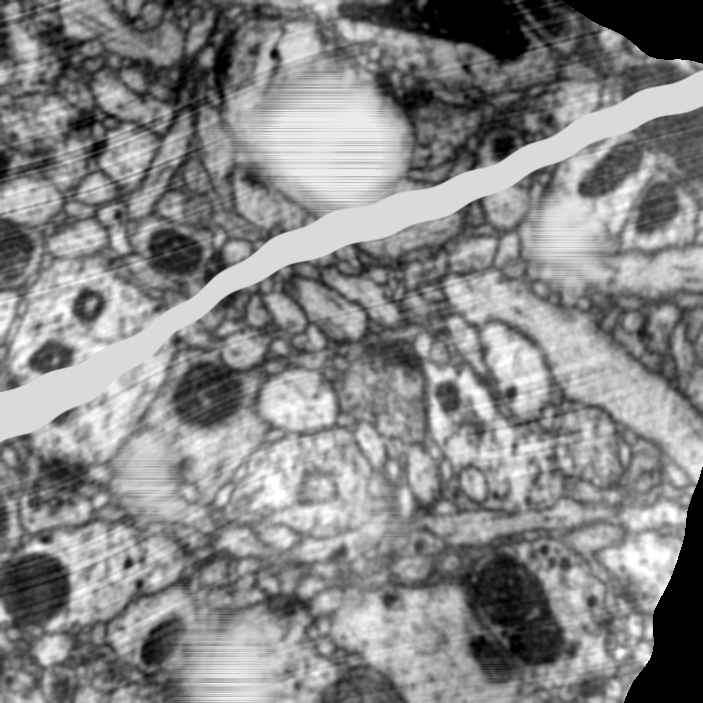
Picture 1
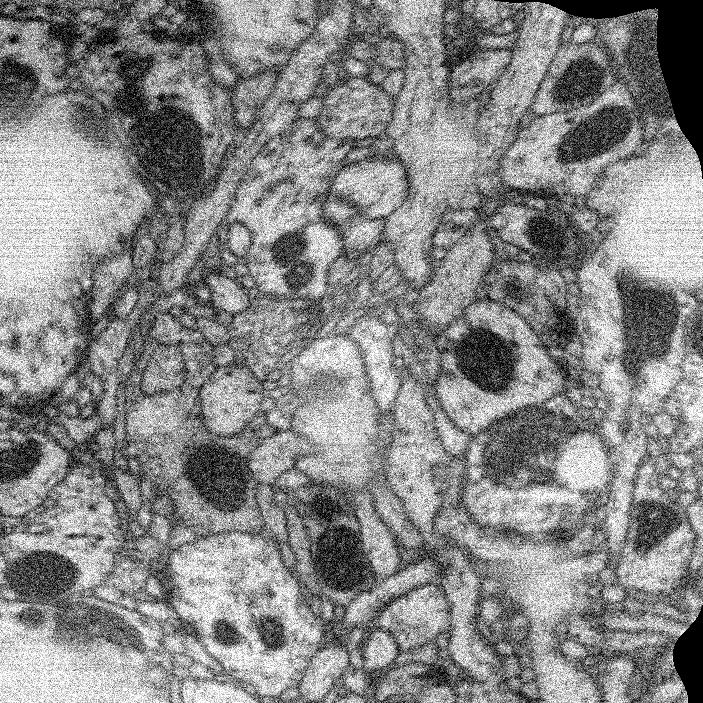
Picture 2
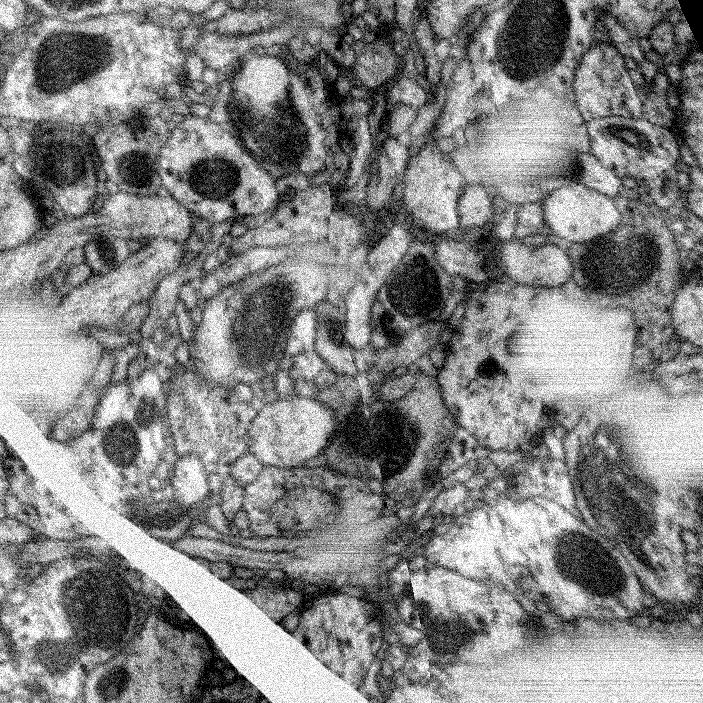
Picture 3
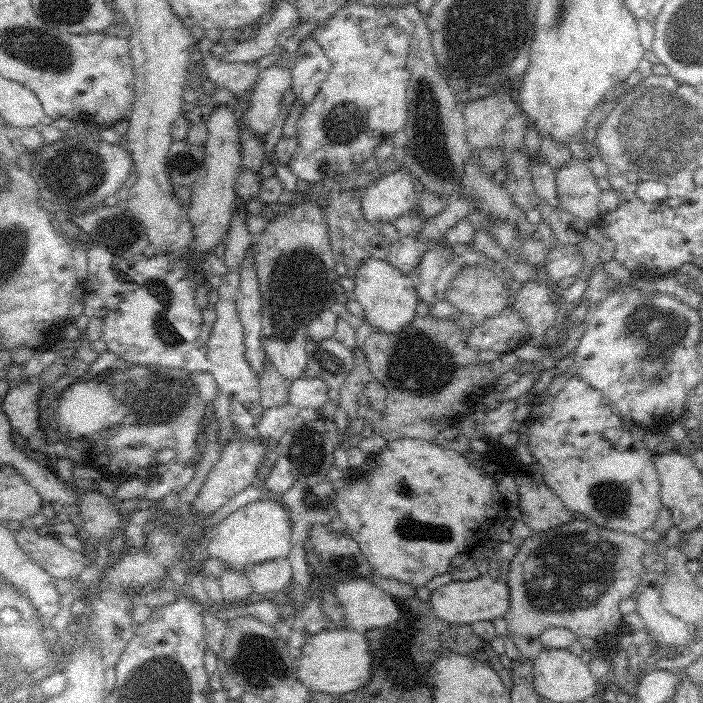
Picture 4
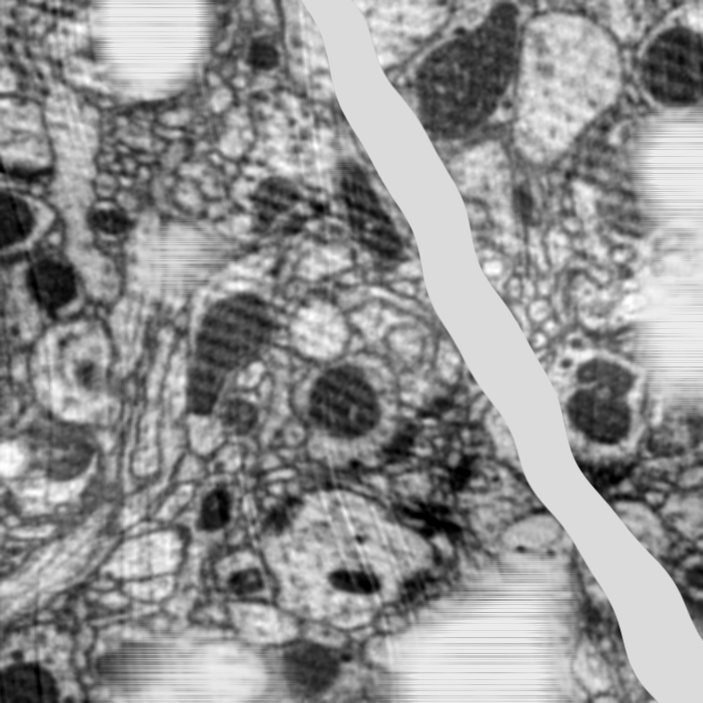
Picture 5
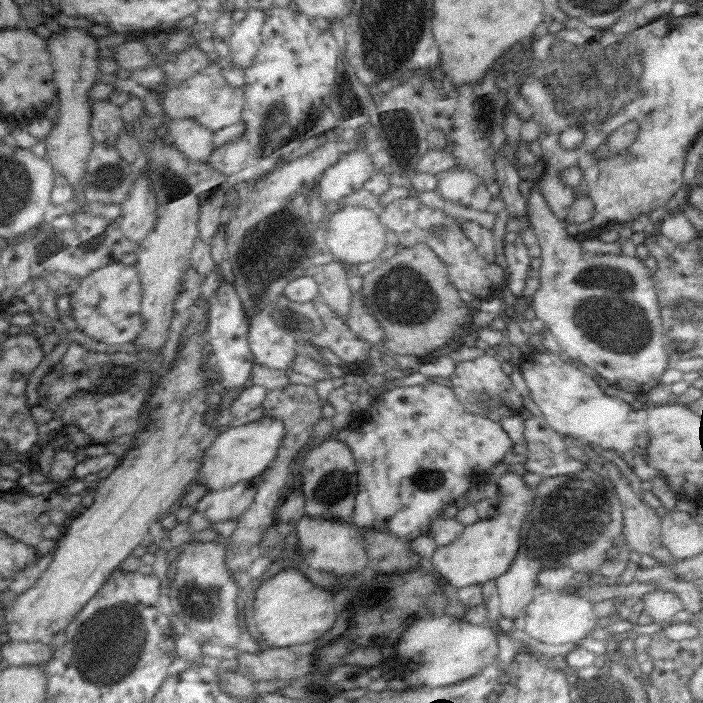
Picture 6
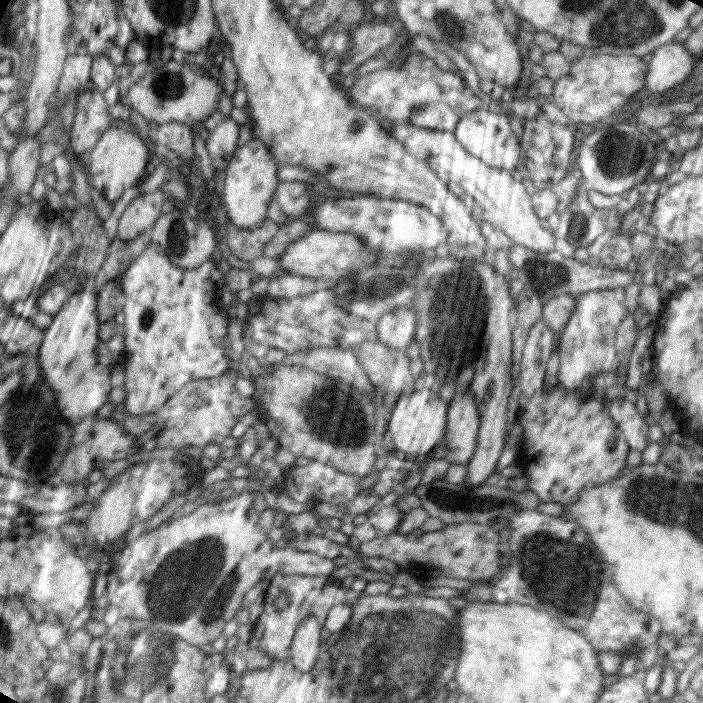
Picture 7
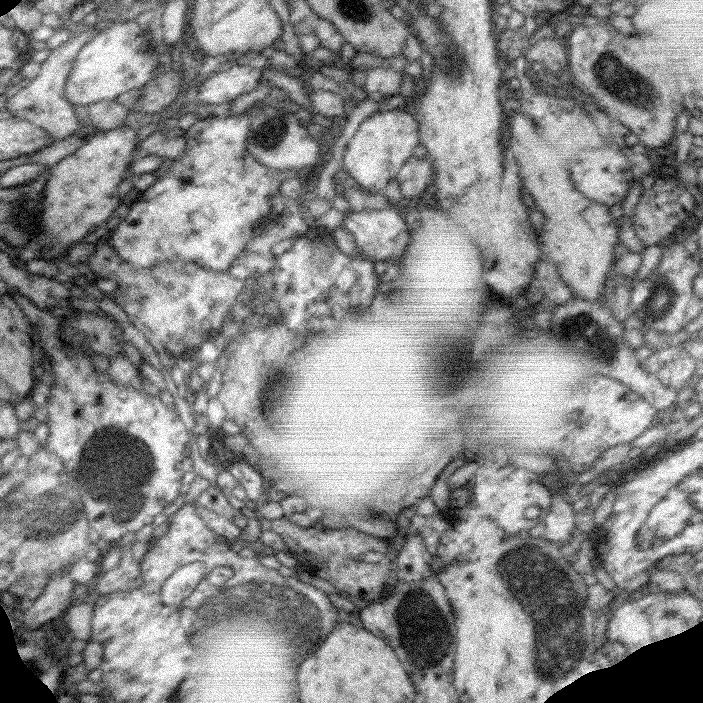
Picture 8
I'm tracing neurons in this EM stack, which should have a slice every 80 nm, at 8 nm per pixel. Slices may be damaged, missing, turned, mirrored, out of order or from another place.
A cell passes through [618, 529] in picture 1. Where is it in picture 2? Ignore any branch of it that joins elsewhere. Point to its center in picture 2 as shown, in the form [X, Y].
[249, 95]

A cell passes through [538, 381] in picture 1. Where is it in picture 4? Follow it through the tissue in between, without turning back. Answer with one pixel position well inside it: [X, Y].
[266, 95]

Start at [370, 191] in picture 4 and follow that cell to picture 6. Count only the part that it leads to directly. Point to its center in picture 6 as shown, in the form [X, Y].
[352, 174]

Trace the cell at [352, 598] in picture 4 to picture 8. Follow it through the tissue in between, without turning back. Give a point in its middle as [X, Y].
[222, 87]

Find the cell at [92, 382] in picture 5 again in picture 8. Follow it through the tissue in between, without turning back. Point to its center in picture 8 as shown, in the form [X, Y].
[600, 174]

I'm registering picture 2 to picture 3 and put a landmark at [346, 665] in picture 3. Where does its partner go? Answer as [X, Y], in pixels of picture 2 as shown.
[2, 337]

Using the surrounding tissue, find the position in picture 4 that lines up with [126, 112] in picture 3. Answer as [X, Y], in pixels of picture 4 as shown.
[74, 285]

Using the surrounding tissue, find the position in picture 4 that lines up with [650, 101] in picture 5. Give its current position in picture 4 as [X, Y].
[669, 62]

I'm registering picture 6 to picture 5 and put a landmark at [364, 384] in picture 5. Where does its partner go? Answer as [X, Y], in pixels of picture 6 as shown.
[418, 282]

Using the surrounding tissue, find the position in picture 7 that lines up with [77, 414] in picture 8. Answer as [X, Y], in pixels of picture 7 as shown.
[133, 575]

